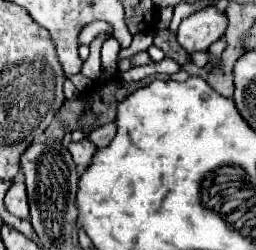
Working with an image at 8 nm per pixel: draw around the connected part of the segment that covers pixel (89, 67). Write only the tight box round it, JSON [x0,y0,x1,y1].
[82,34,108,76]

